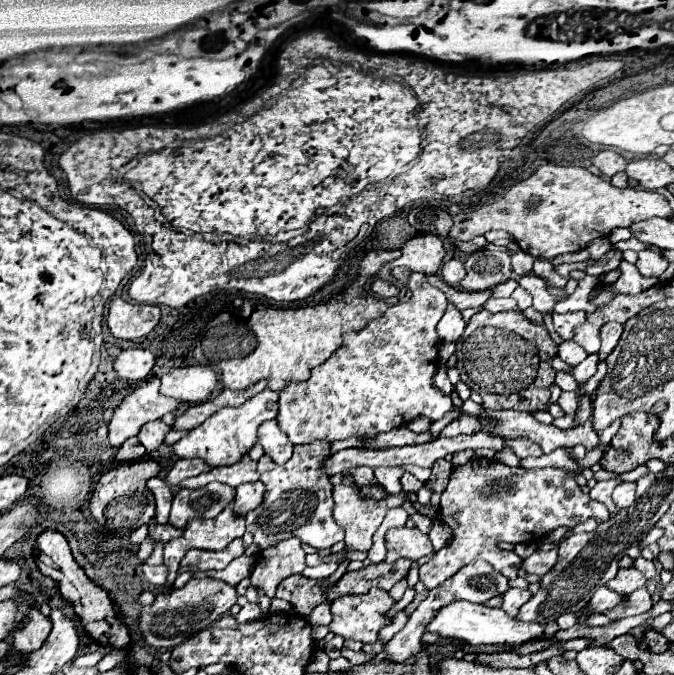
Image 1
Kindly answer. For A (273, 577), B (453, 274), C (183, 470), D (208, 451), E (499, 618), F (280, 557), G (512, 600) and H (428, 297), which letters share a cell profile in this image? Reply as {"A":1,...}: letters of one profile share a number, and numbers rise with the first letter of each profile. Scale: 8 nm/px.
{"A":1,"B":2,"C":3,"D":4,"E":5,"F":1,"G":6,"H":7}

